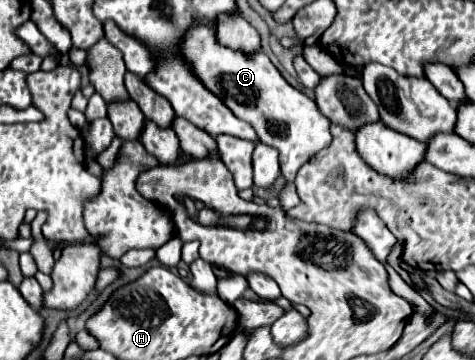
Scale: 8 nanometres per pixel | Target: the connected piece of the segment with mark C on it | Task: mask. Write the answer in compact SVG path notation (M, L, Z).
M193 22L191 30L187 30L187 38L179 42L179 54L185 56L191 72L203 82L203 86L207 86L207 90L215 92L215 96L219 94L219 100L239 120L245 120L253 126L263 144L269 144L279 152L281 176L287 182L279 192L279 204L283 210L299 204L299 196L293 184L297 170L315 152L331 144L329 120L319 112L317 104L293 88L261 50L255 54L243 54L227 46L219 46L213 26Z

